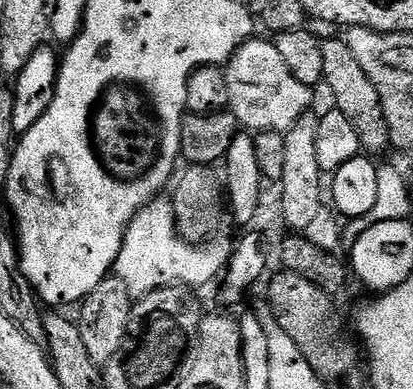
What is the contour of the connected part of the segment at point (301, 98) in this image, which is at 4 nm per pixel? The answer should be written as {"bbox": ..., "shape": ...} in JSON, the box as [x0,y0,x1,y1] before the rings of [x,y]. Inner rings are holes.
{"bbox":[224,39,314,133],"shape":[[[251,39],[237,49],[224,66],[229,112],[236,115],[239,126],[246,131],[276,131],[285,133],[300,118],[311,112],[310,104],[314,97],[311,86],[300,83],[292,71],[280,59],[273,40]]]}

